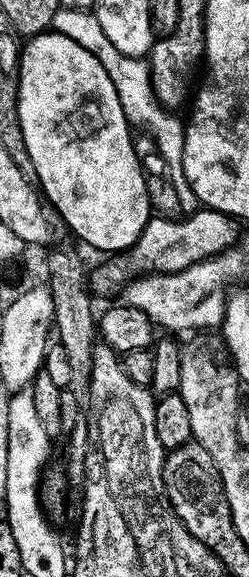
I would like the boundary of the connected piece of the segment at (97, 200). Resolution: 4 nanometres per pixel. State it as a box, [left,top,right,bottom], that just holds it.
[18,29,154,251]

